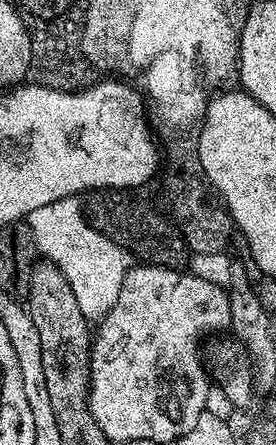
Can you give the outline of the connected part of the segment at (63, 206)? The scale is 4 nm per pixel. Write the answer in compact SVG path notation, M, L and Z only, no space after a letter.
M76 196L60 198L59 201L32 210L25 222L32 231L38 254L55 264L67 277L85 319L103 319L121 295L126 273L133 265L129 252L91 226L84 206Z

